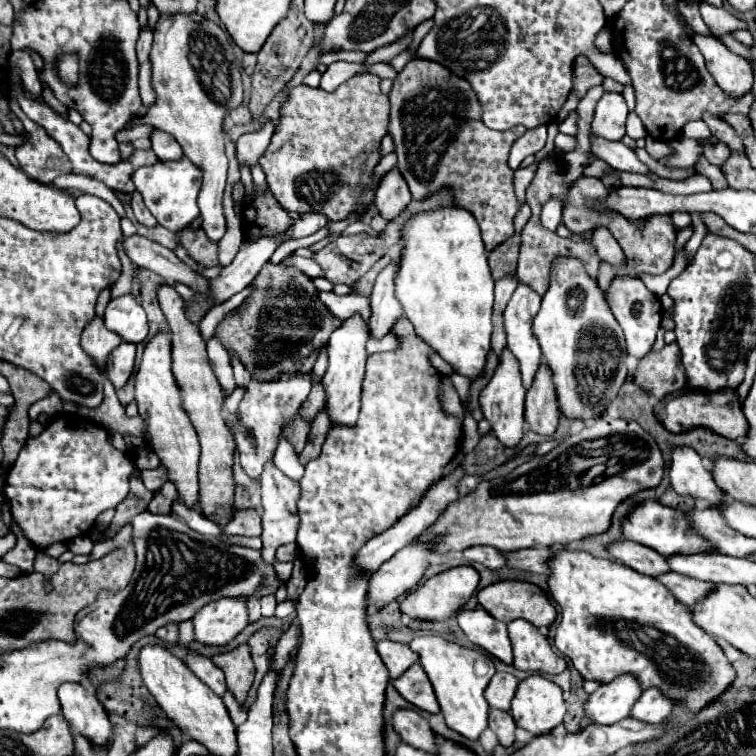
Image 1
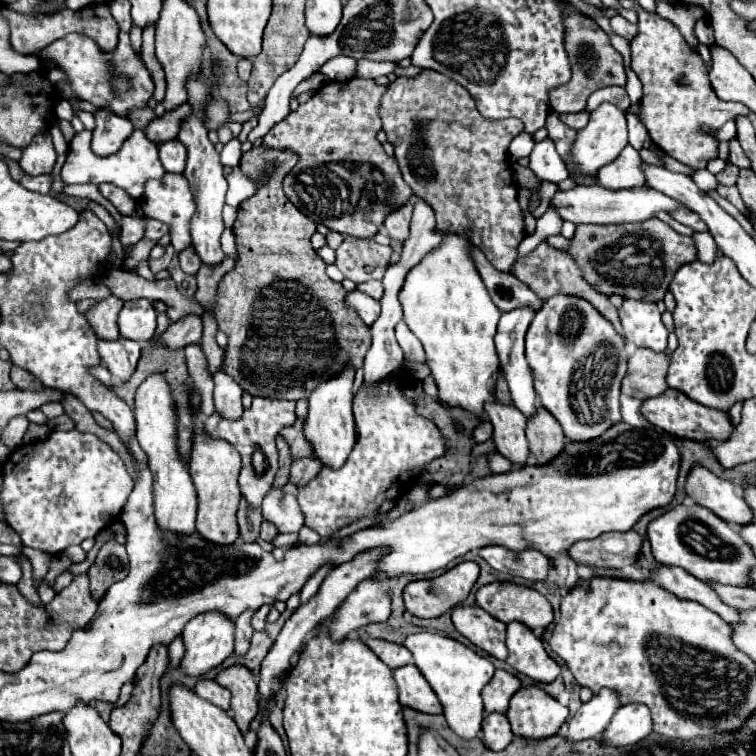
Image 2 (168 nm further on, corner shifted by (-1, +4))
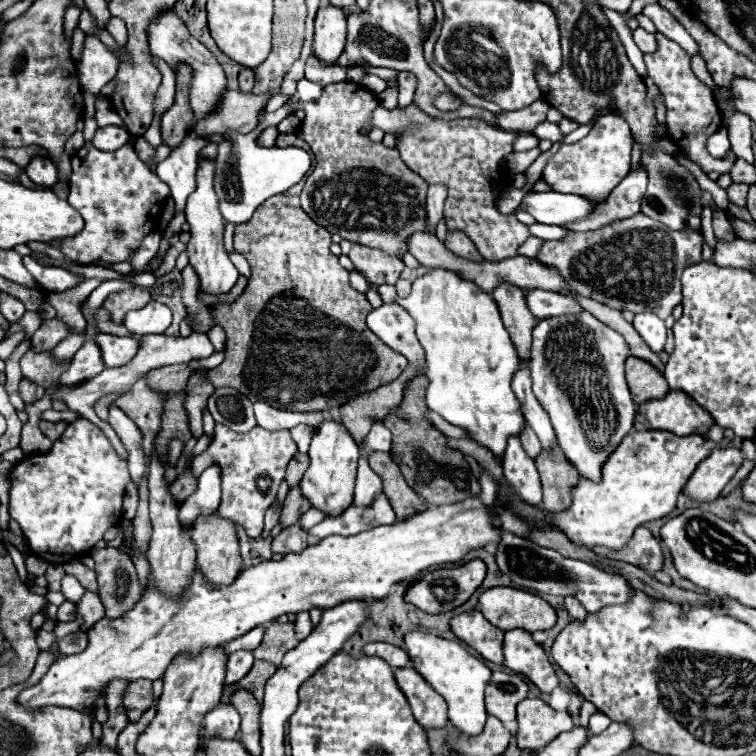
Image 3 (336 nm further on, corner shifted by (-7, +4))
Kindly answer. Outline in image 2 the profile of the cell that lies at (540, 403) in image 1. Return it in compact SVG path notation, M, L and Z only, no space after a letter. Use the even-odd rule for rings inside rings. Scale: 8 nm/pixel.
M544 406L536 408L536 414L528 418L526 424L526 438L530 444L530 452L536 456L536 462L548 462L562 450L564 446L564 432L558 426L556 418L546 412Z

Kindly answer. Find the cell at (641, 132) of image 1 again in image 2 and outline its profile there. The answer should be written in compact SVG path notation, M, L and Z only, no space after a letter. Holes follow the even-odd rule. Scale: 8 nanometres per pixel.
M628 144L612 164L606 164L598 170L596 182L610 190L642 186L644 178L642 178L640 162L642 162L640 154Z

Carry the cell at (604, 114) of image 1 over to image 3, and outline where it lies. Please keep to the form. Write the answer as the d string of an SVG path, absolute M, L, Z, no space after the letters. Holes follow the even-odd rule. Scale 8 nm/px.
M604 114L600 116L590 134L586 138L582 138L580 142L574 144L562 144L558 148L556 154L552 154L542 170L542 180L554 190L554 192L564 192L564 194L580 194L582 198L586 198L588 202L592 202L594 206L602 204L608 194L612 192L612 188L616 188L620 184L620 178L626 178L626 174L630 172L630 152L632 152L632 132L628 122L624 122L624 118L614 116L614 114Z

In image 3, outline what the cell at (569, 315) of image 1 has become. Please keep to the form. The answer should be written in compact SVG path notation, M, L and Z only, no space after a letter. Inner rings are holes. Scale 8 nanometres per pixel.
M590 312L540 320L532 336L534 394L552 420L558 448L582 478L600 482L602 466L632 430L636 418L636 404L624 378L628 344Z

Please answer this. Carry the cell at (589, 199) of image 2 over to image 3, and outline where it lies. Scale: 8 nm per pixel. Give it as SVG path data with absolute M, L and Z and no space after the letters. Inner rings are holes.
M528 194L522 198L520 208L524 208L540 224L566 224L576 222L592 214L592 204L576 194Z

